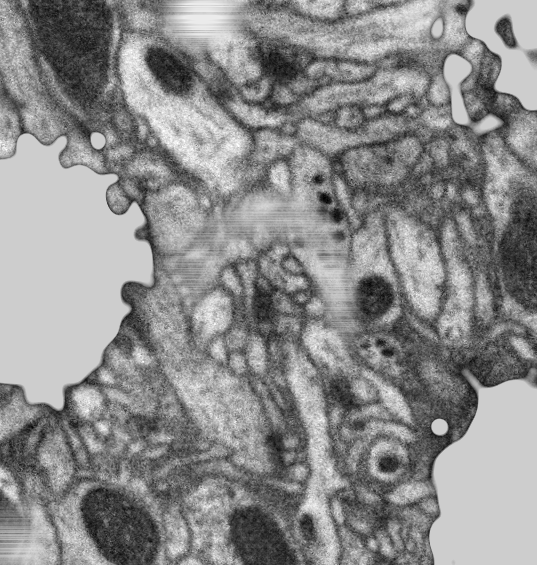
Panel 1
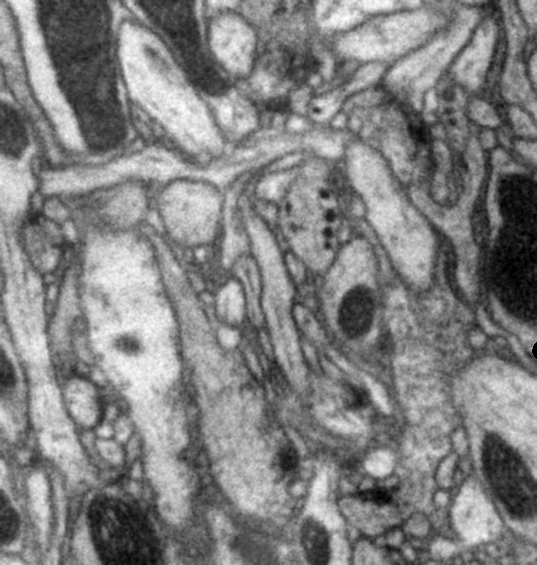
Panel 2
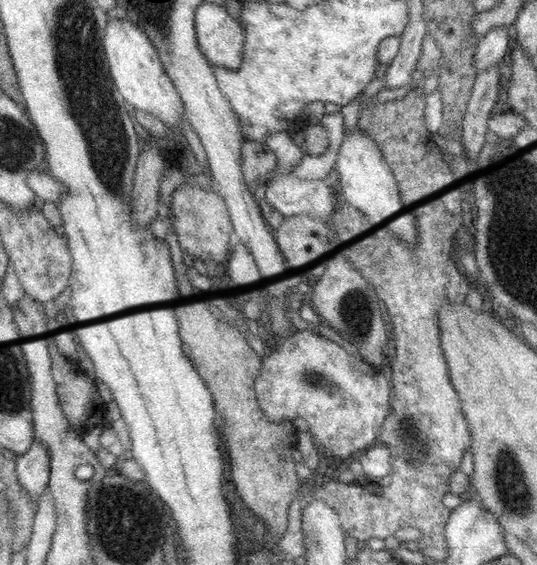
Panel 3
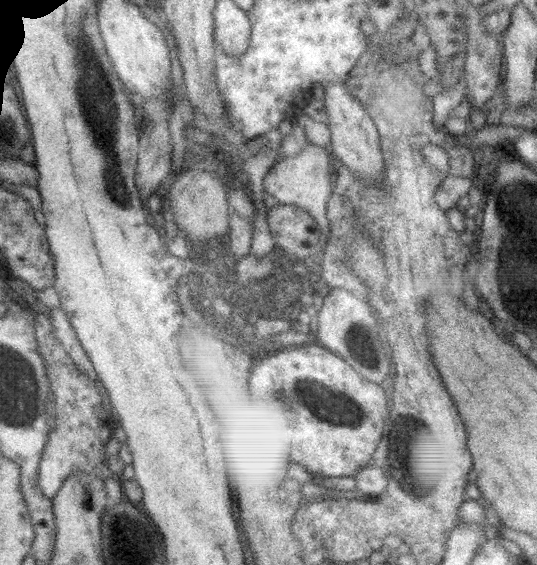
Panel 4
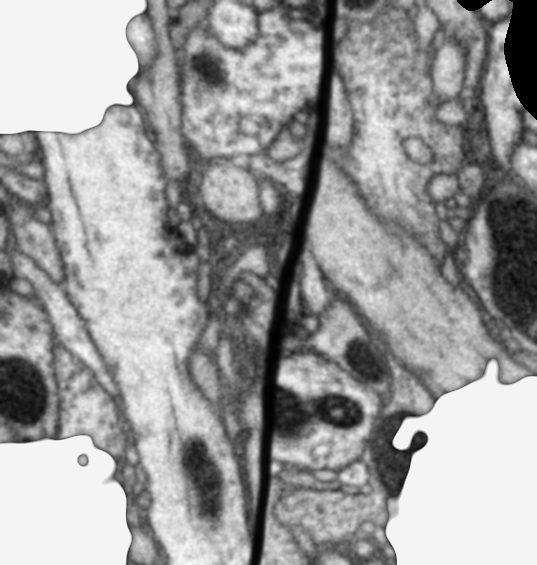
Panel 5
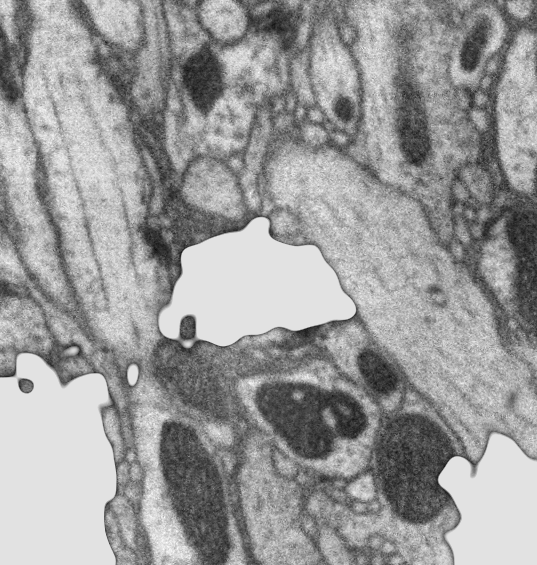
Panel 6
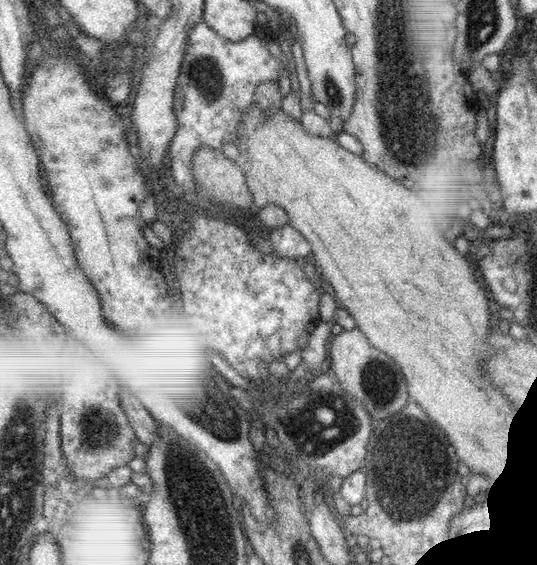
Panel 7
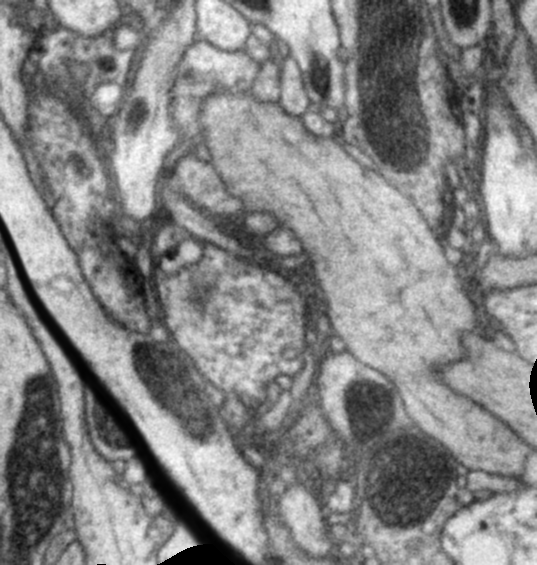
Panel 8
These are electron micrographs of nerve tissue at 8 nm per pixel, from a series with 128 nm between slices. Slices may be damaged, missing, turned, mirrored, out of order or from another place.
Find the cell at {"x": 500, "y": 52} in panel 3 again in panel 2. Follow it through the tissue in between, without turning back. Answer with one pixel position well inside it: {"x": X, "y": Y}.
{"x": 468, "y": 69}

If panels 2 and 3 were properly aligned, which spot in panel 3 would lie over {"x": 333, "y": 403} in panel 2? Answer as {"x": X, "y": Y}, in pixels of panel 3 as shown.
{"x": 337, "y": 383}

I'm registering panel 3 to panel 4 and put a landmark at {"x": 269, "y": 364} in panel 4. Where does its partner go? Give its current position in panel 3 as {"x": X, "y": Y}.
{"x": 270, "y": 347}

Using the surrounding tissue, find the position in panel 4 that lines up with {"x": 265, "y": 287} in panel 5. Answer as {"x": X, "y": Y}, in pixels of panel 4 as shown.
{"x": 237, "y": 288}

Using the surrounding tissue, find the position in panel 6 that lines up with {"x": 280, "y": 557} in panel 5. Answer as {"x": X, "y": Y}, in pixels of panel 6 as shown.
{"x": 301, "y": 563}

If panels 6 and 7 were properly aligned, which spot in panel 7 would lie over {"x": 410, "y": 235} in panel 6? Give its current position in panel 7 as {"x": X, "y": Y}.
{"x": 410, "y": 234}

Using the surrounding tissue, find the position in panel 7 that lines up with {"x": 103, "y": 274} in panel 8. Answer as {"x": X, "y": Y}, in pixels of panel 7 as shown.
{"x": 115, "y": 263}

